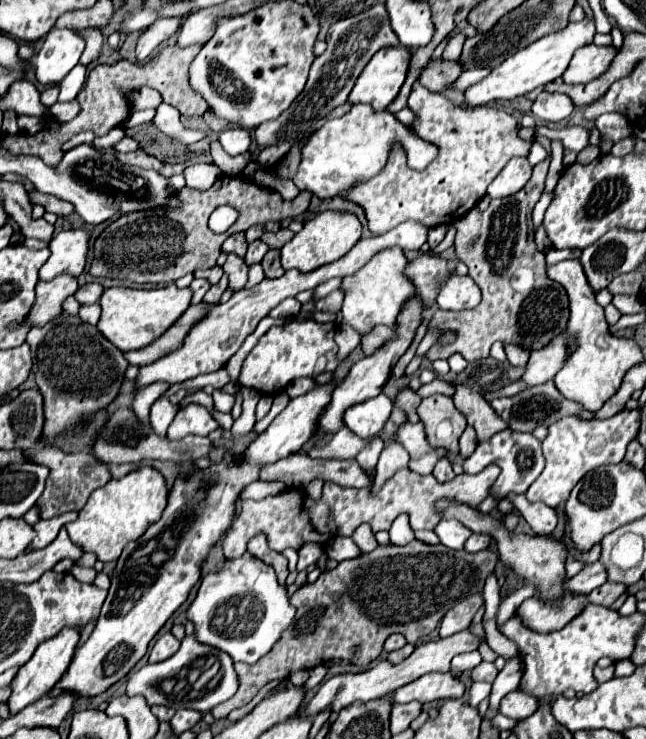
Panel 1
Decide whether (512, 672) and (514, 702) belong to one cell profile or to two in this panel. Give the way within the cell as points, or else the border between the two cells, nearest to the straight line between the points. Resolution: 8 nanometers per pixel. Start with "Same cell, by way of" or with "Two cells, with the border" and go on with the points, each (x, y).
Two cells, with the border (499, 711), (500, 702), (502, 701), (502, 698), (504, 698), (506, 694), (509, 694), (510, 692), (513, 692), (517, 689)

